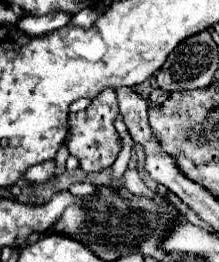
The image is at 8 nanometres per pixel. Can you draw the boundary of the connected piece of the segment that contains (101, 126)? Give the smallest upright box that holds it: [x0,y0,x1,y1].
[67,88,121,172]

